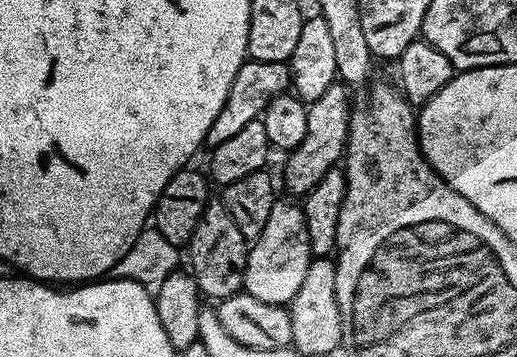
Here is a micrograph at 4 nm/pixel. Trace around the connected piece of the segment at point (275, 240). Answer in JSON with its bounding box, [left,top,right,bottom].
[243,199,314,306]

